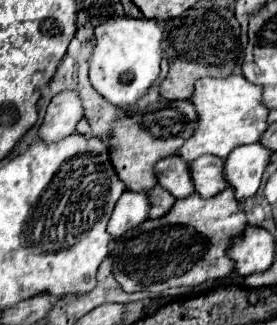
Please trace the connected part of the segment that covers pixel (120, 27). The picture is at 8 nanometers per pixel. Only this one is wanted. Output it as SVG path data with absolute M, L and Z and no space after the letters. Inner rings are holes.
M113 16L93 28L95 48L89 56L89 78L93 88L117 108L135 104L159 76L163 32L155 20Z

